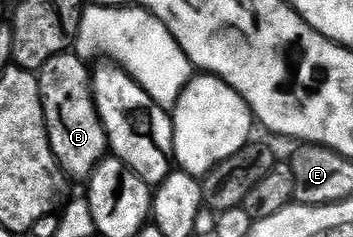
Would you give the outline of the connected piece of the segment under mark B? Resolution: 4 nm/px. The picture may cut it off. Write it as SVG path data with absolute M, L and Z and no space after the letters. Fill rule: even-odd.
M72 51L60 52L55 58L51 58L51 62L41 67L39 79L52 153L55 154L64 174L72 179L86 179L92 175L108 151L105 127L102 126L97 105L93 100L90 65Z

